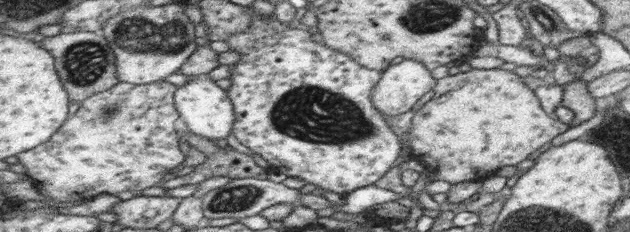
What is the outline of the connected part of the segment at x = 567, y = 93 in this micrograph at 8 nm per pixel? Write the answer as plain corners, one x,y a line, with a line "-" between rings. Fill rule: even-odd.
571,80
562,84
562,100
560,104
569,108
574,114
573,119
569,122
571,126
589,120
595,112
595,102
590,96
584,80

